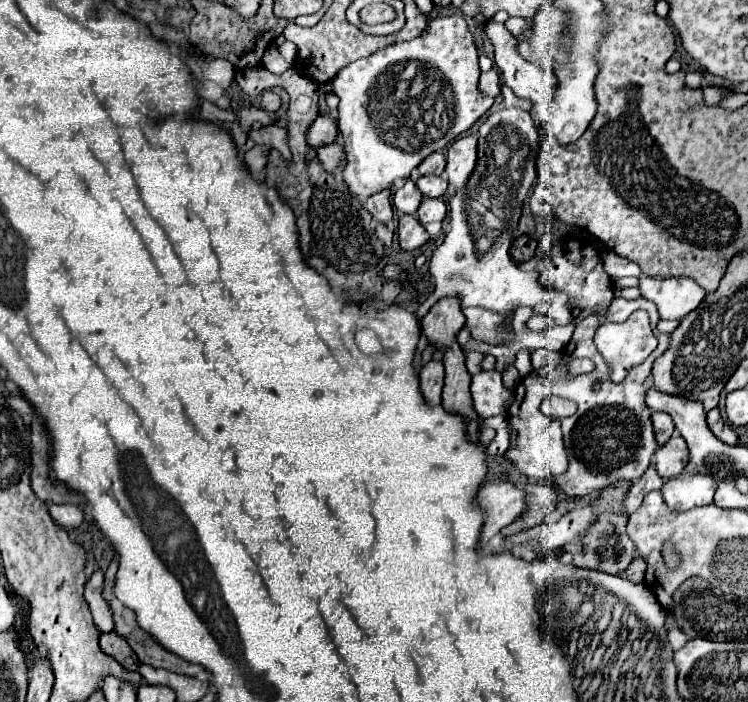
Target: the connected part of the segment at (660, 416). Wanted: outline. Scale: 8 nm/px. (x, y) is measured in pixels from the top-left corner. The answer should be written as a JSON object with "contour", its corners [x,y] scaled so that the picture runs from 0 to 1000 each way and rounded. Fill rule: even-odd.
{"contour":[[[873,587],[873,610],[876,610],[876,624],[878,624],[878,632],[881,635],[886,635],[894,624],[897,624],[897,618],[900,618],[900,598],[897,598],[897,593],[894,590],[889,590],[889,587]]]}

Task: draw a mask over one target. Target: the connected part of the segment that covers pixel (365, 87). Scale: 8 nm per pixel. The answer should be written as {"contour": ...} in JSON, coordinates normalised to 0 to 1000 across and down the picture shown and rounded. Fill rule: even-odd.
{"contour":[[[616,23],[579,26],[574,28],[571,51],[523,63],[456,97],[443,120],[453,137],[451,179],[459,194],[461,231],[448,242],[448,248],[459,254],[467,274],[475,282],[491,285],[493,279],[523,268],[531,254],[547,254],[547,245],[574,219],[592,214],[632,174],[638,174],[659,148],[659,140],[646,137],[638,128],[640,105],[635,57],[627,46],[624,28]]]}

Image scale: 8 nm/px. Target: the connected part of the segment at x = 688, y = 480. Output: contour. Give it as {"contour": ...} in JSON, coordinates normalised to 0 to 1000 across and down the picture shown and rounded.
{"contour":[[[910,672],[908,678],[892,684],[884,695],[889,715],[900,726],[945,721],[953,715],[956,698],[959,687],[951,675],[924,675],[924,672]]]}

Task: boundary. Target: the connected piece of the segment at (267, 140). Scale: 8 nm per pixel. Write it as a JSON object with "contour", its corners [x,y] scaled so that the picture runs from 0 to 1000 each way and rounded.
{"contour":[[[352,179],[352,185],[336,185],[336,199],[341,205],[362,205],[368,214],[376,217],[376,222],[386,231],[392,228],[389,225],[389,217],[384,211],[384,197],[381,197],[381,182],[378,179]]]}

